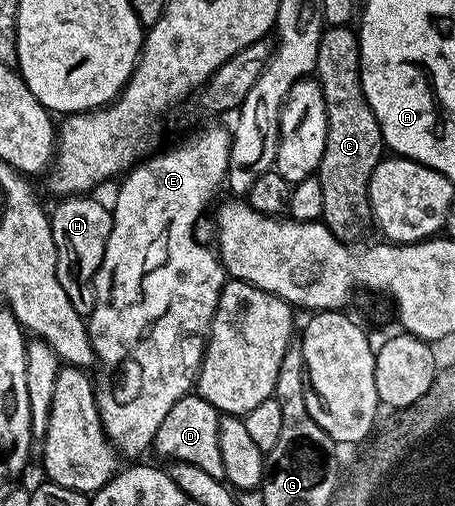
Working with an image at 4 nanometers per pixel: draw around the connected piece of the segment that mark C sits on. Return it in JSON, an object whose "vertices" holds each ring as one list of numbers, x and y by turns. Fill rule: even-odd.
{"vertices":[[325,28,322,39,320,40,320,50,318,51,318,59,316,60,314,77,315,80,320,82,320,90,322,91,322,95,326,99,326,123,328,124,328,130,326,131,326,151,322,155,322,159,320,160,320,168,318,170,318,176,320,182,322,183,322,211,324,212,322,220,325,227,327,227,327,229,329,229,335,237,340,238,340,240,342,241,352,243,355,242,355,237,360,237,364,232,367,231,368,225,370,229,370,226,373,224,372,208,370,207,370,203,368,202,368,180,370,179,370,175,374,171,374,167,377,163,379,163,380,160,382,160,386,153,384,136,382,135,382,131,380,130,380,124,378,123,378,119,374,115,374,111,370,107,370,103,366,99,366,95,362,91,362,83,360,82,360,39,355,28]]}

